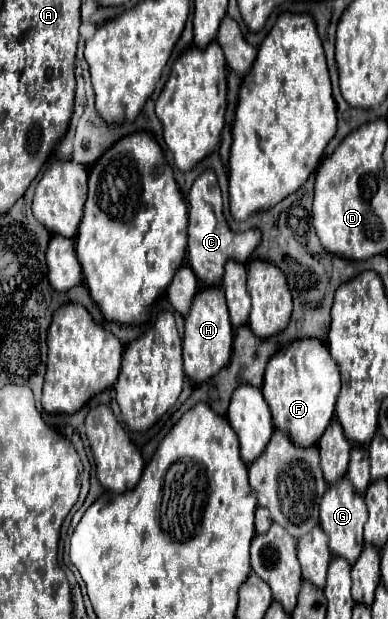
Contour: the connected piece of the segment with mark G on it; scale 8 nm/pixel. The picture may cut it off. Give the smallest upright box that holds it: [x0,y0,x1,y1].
[321,477,367,565]

